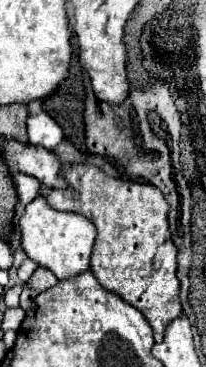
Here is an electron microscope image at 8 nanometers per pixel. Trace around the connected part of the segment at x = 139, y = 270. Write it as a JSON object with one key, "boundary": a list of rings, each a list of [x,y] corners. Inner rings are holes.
{"boundary":[[[73,163],[69,167],[63,167],[63,173],[65,173],[67,189],[43,187],[43,189],[39,189],[39,195],[43,195],[51,207],[55,207],[59,211],[81,213],[97,227],[95,249],[91,253],[91,271],[95,273],[97,281],[105,289],[117,293],[123,301],[137,307],[145,315],[145,319],[151,323],[155,341],[163,341],[165,327],[183,313],[181,303],[179,303],[179,279],[175,275],[177,249],[171,241],[169,223],[167,223],[169,205],[167,205],[163,193],[159,191],[159,187],[149,185],[149,183],[137,183],[137,181],[109,177],[99,167],[87,165],[87,163]]]}

